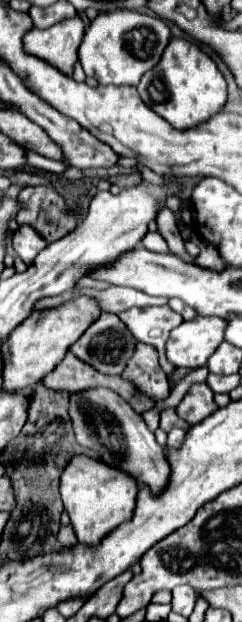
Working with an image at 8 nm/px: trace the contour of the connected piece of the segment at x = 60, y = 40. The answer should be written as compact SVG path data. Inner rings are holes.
M72 17L48 29L34 27L24 35L24 49L70 75L72 65L78 59L78 45L82 37L84 23L80 17Z

